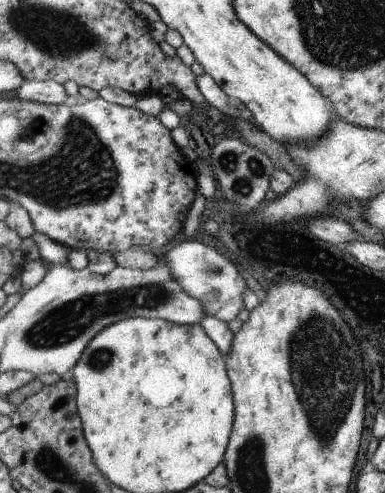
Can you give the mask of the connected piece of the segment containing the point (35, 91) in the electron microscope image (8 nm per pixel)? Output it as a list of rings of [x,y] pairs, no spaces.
[[[26,79],[25,84],[21,86],[21,90],[18,92],[18,96],[21,99],[40,102],[48,105],[60,105],[65,103],[73,103],[75,100],[71,100],[71,97],[67,95],[67,88],[64,84],[57,81],[42,81],[42,80],[29,80]]]

